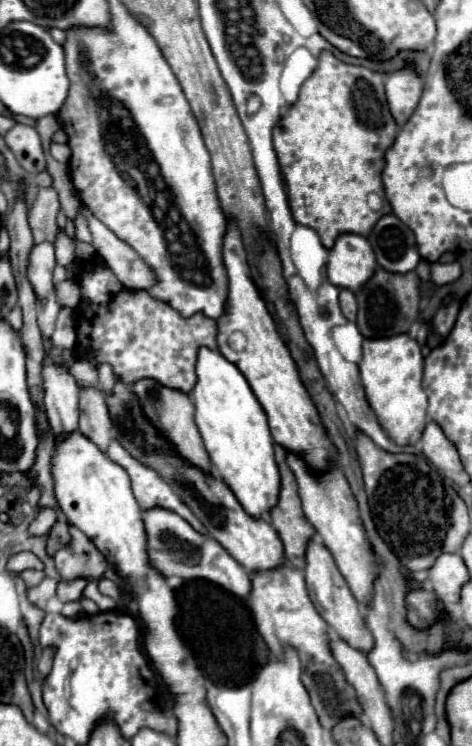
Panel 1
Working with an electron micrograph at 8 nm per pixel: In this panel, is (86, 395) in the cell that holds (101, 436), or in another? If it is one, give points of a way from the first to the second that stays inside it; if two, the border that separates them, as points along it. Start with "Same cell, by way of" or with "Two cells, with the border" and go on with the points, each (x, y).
Same cell, by way of (99, 414)

